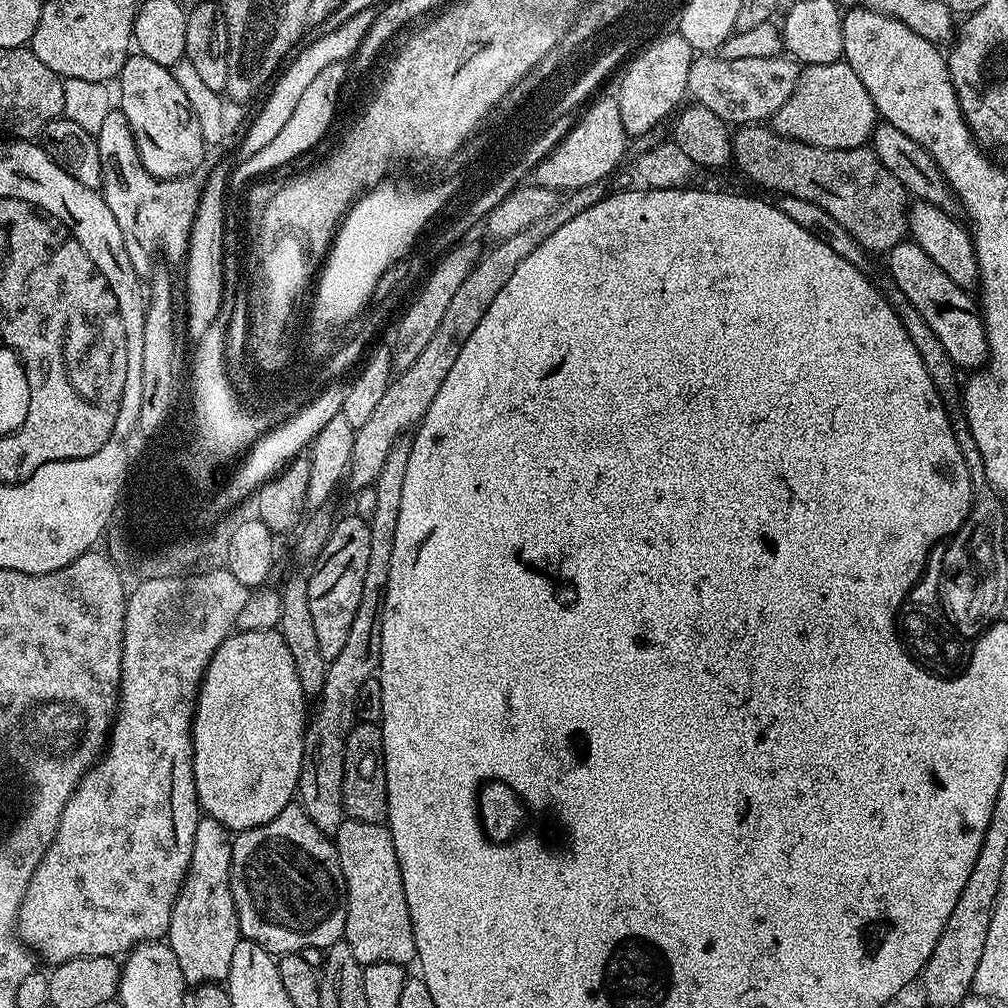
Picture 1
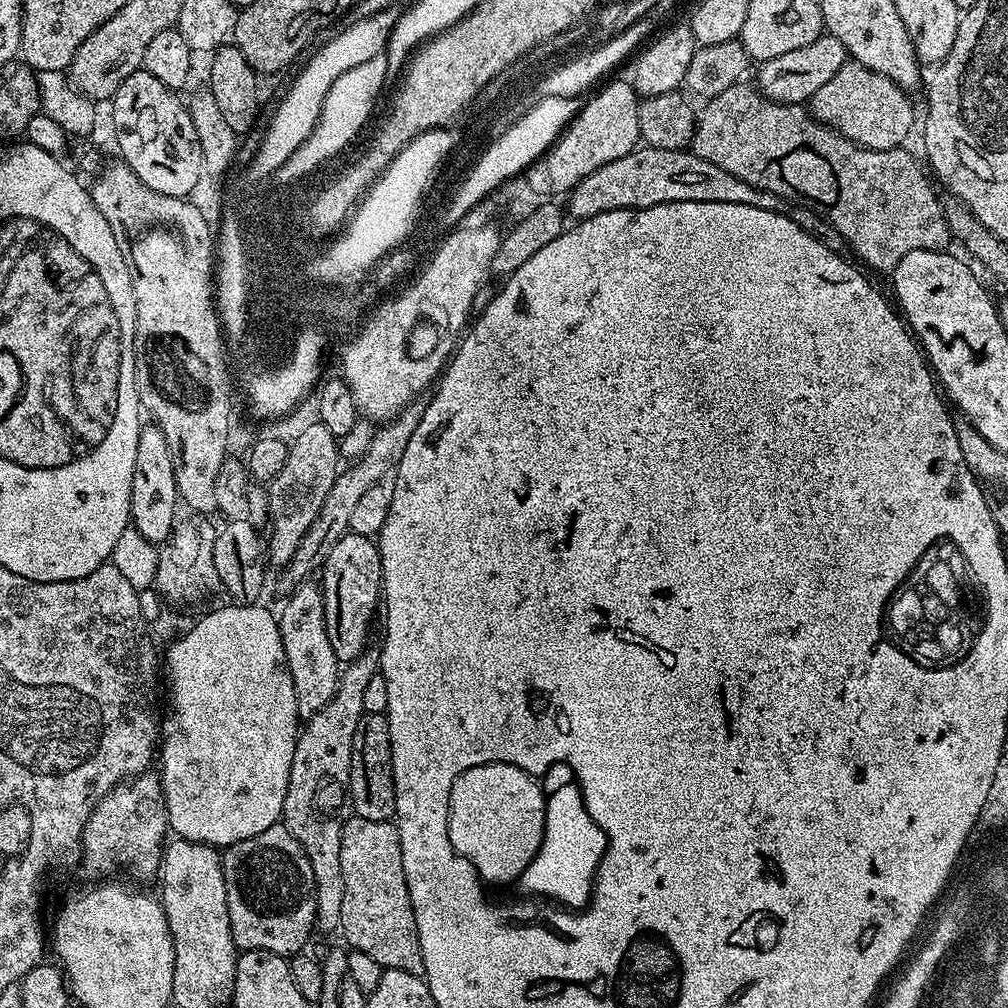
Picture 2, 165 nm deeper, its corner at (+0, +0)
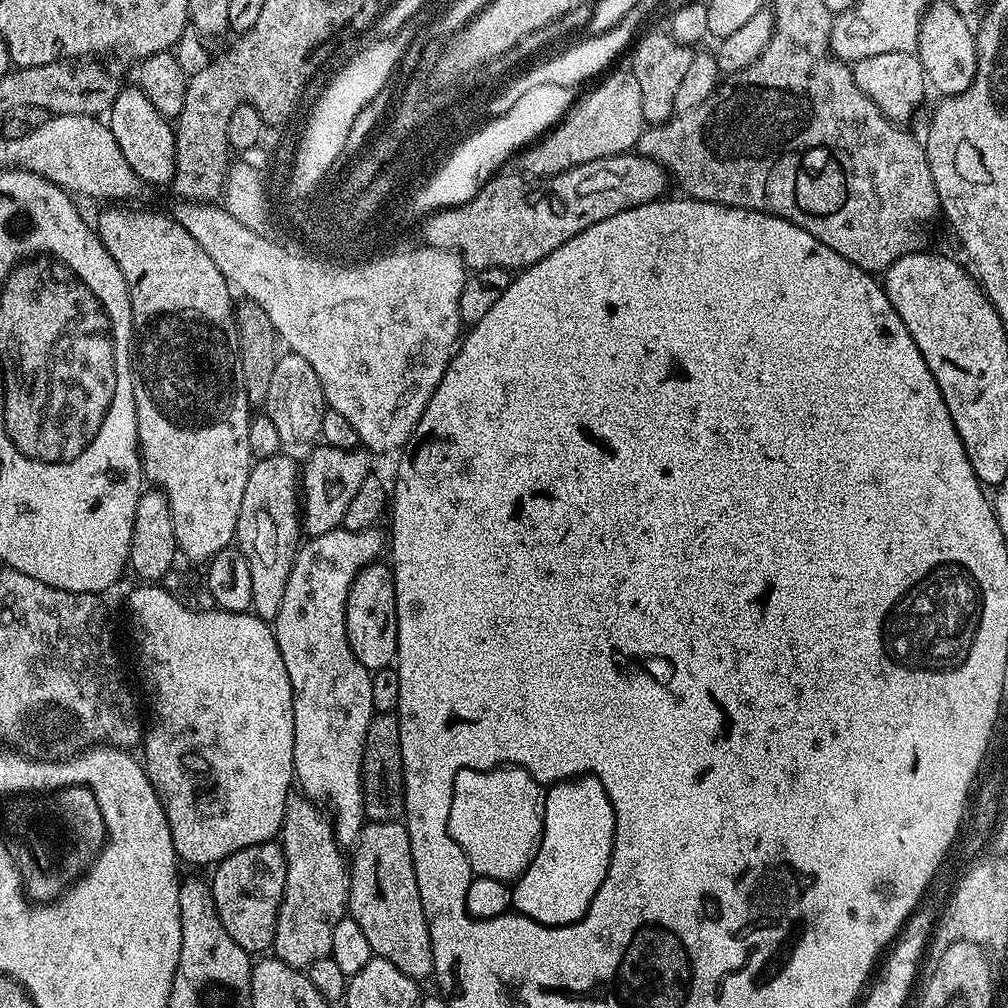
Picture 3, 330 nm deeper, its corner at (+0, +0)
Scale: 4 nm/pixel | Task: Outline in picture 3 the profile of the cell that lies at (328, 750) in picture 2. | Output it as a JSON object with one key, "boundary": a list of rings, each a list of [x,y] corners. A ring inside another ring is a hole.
{"boundary":[[[303,794],[289,795],[278,840],[286,858],[286,886],[271,951],[275,959],[286,962],[291,968],[306,970],[318,962],[318,958],[332,954],[330,941],[334,939],[334,926],[338,926],[348,911],[350,868],[336,840],[329,813]]]}

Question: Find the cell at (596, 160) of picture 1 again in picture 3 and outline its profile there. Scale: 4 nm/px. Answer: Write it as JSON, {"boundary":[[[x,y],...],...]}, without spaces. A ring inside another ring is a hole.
{"boundary":[[[628,70],[607,76],[599,81],[601,84],[585,100],[584,97],[577,99],[567,116],[551,132],[544,133],[515,157],[514,164],[521,168],[517,169],[525,177],[547,178],[598,158],[628,154],[635,149],[646,127],[642,118],[638,78],[634,78]]]}

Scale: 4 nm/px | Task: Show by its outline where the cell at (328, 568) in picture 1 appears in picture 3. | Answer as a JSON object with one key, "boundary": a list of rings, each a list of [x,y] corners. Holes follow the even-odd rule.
{"boundary":[[[387,563],[367,564],[354,578],[346,598],[346,634],[354,658],[370,670],[387,668],[396,659],[398,650],[398,614],[396,613],[396,587],[392,569]]]}

